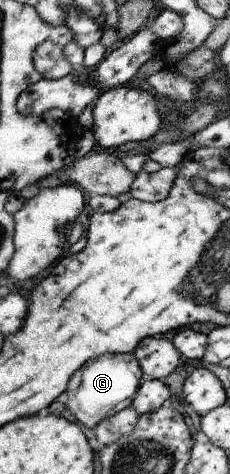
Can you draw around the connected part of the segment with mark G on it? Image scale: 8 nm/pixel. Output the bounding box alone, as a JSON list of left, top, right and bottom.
[66,352,144,428]

